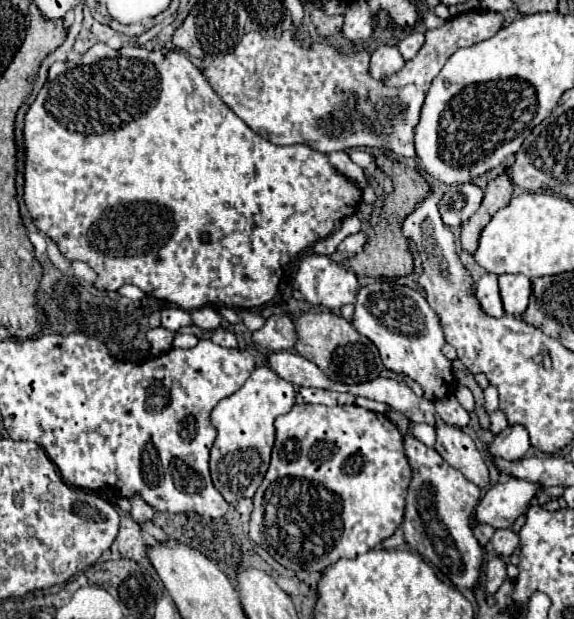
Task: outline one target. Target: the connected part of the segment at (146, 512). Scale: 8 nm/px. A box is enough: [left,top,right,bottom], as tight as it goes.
[130,493,154,523]

